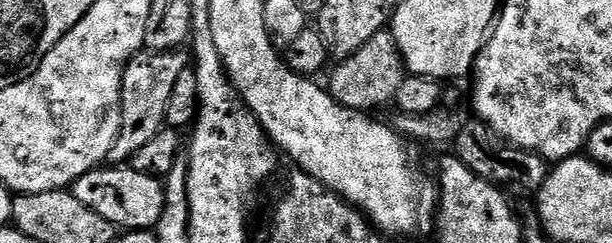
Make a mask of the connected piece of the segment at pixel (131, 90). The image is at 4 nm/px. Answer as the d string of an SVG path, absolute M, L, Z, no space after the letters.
M143 50L127 62L120 90L122 121L118 137L108 157L111 165L125 165L134 157L136 150L140 150L140 146L146 145L155 134L160 134L172 98L172 86L176 86L176 78L180 78L180 74L184 74L184 70L188 67L188 56L184 53L182 50L173 52Z

